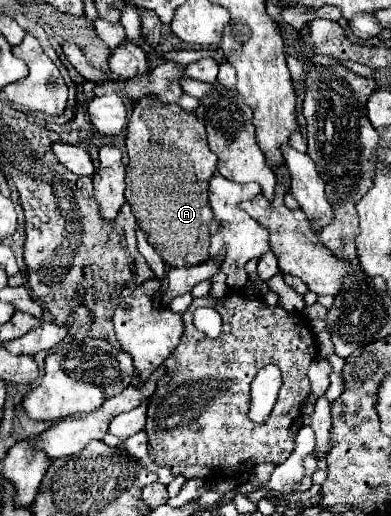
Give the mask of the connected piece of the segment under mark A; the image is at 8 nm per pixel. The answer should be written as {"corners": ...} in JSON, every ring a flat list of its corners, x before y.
{"corners":[[144,95,134,105,126,131,126,201,132,207,138,227,148,243,170,267,190,267,210,259,210,223,214,213,208,205,208,183,216,171,216,155,206,143,206,129,200,119,176,103,162,103,156,97]]}

